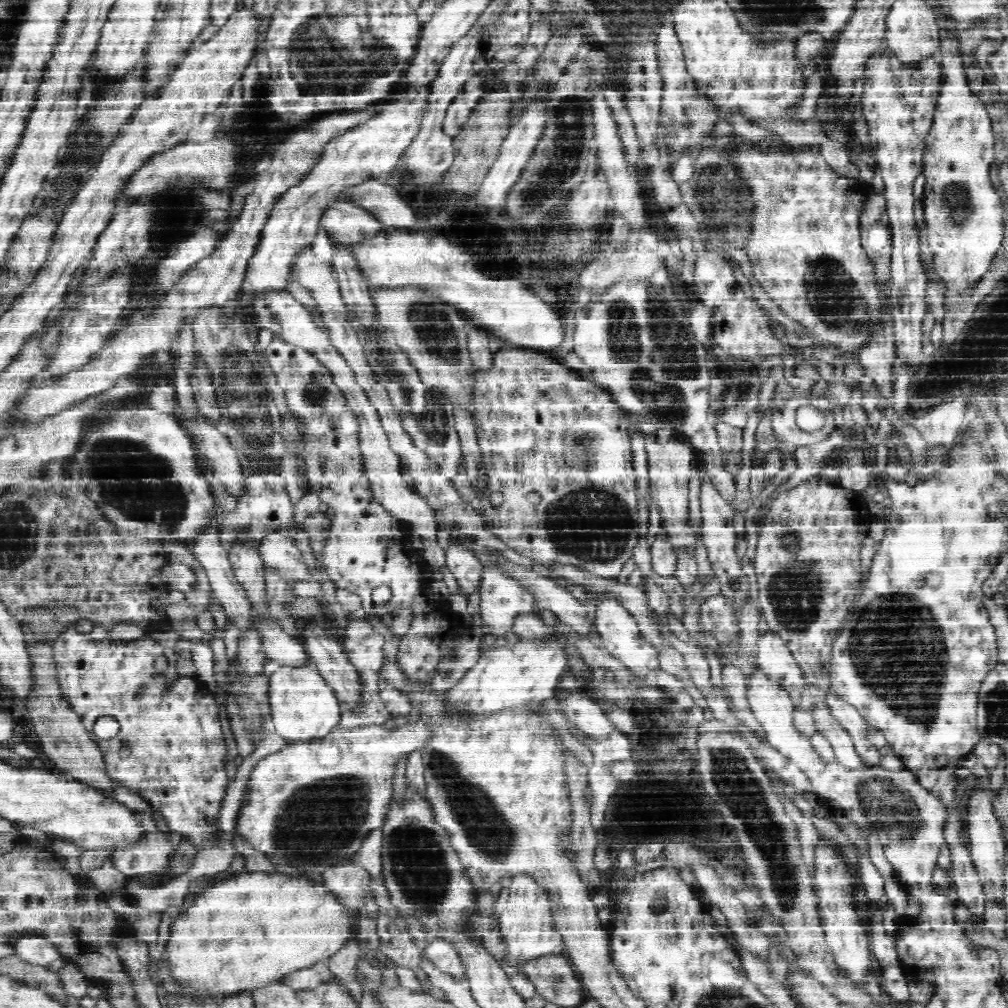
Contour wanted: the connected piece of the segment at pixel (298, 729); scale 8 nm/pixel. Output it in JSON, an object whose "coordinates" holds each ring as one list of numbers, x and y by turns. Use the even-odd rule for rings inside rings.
{"coordinates":[[280,666,270,677,269,697,275,732,288,742,321,739,340,725,343,710,336,691,314,668]]}

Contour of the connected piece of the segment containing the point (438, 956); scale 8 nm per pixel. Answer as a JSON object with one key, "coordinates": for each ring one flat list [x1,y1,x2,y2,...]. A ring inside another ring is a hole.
{"coordinates":[[432,938,432,940,426,944,426,957,434,962,442,972,460,979,465,975,465,965,457,950,458,946,456,946,453,940]]}

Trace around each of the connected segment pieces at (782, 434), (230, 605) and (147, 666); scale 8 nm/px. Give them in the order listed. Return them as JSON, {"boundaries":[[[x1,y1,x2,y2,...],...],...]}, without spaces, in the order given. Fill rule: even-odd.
{"boundaries":[[[806,396,806,398,790,398,790,400,786,402,786,406,780,408,780,410,774,414,772,420,774,420,772,424,774,424,774,432,778,434,778,438,788,440,788,442,794,442,796,446,800,446,800,444,816,444,816,442,824,440,824,438,836,428,834,420,832,420,832,412,830,412,830,404,828,404,826,400,820,400,820,402,810,400,810,396],[804,400,806,400,806,404,810,402,812,406,820,408,820,410,824,412,824,416,826,416,826,420,828,420,824,428,814,430,814,432,804,432,804,430,800,430,800,428,796,426,796,410,798,410,798,406,802,406]],[[216,530,196,537,192,553,207,574,214,595,224,605,226,617,241,630,252,624,253,613,249,611,249,601,242,584,238,582,232,563,226,551,220,549,219,535]],[[62,634,59,636,59,640,50,645,53,650,54,662,56,662,56,676,58,676,58,685,60,685,60,692,62,698,66,700,68,706,77,714,81,719,82,725,88,731,88,734,94,738,94,724,100,716,114,716,118,718,120,722,120,732,114,739,95,739,100,752,105,762,105,769,108,776,114,782,118,783,118,786,122,788,128,788,132,794,144,798,151,806,153,811,161,812,162,816,167,819,168,826,173,832,182,833,185,838,188,838,190,842,200,847,206,842,206,836,210,836,212,828,214,828,214,818,216,818,216,812,218,812,218,804,224,796,224,786,228,784,228,776,226,775,226,769,224,769,224,758,226,758,226,743,224,742,224,734,221,730,221,723,219,722,218,707,210,692,208,692,208,702,200,702,202,698,202,686,188,676,188,680,178,680,178,672,176,672,176,654,172,654,172,650,168,648,162,648,158,642,150,640,150,638,142,638,142,640,134,640,134,642,128,642,128,644,114,644,114,642,90,642,88,635,82,636,82,634],[158,660,166,660,166,666,164,670,158,670]]]}

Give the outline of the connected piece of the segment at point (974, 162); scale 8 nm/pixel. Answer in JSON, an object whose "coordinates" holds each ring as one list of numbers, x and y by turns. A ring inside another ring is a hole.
{"coordinates":[[940,16,938,20,942,24,942,88,921,153,921,173,925,178,921,201,932,268,943,278,947,290,964,295,975,290,1004,243,1004,210,1000,206,1000,194,990,180,995,163,990,118,978,94,970,90,958,30,948,26,948,16]]}

